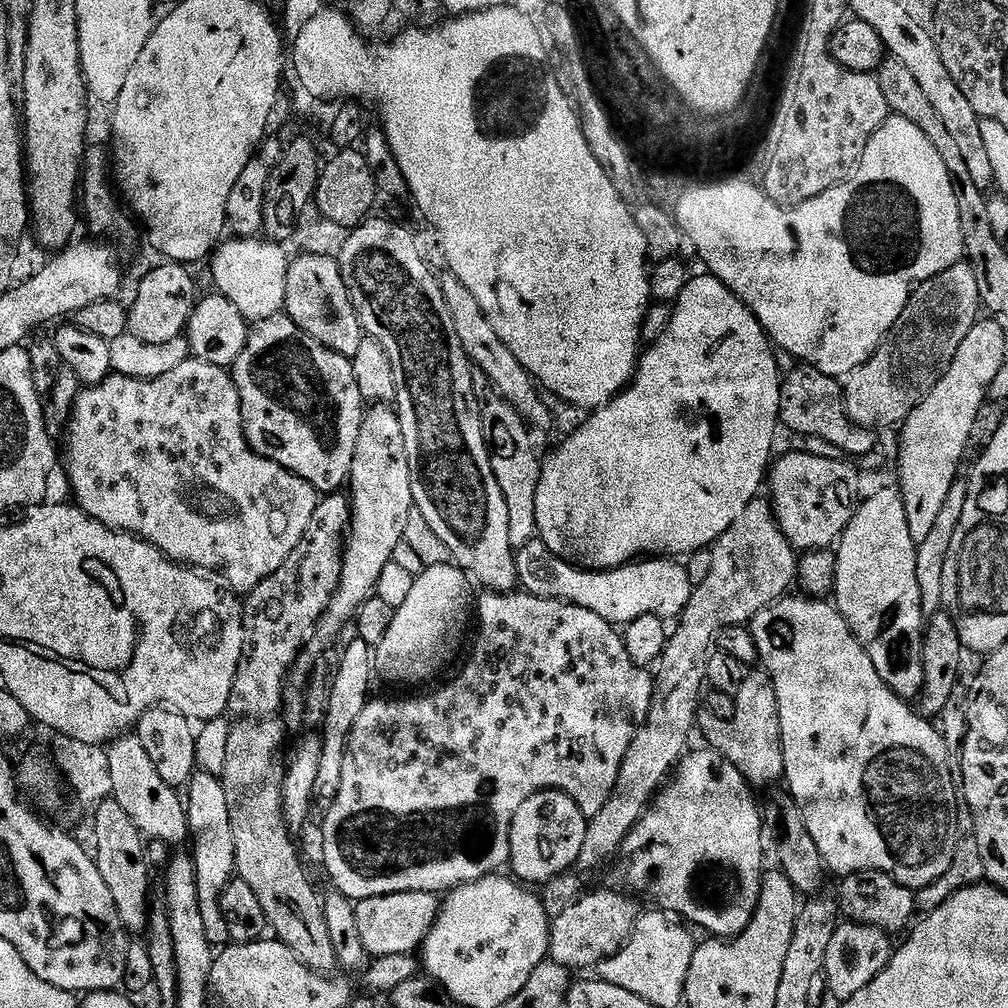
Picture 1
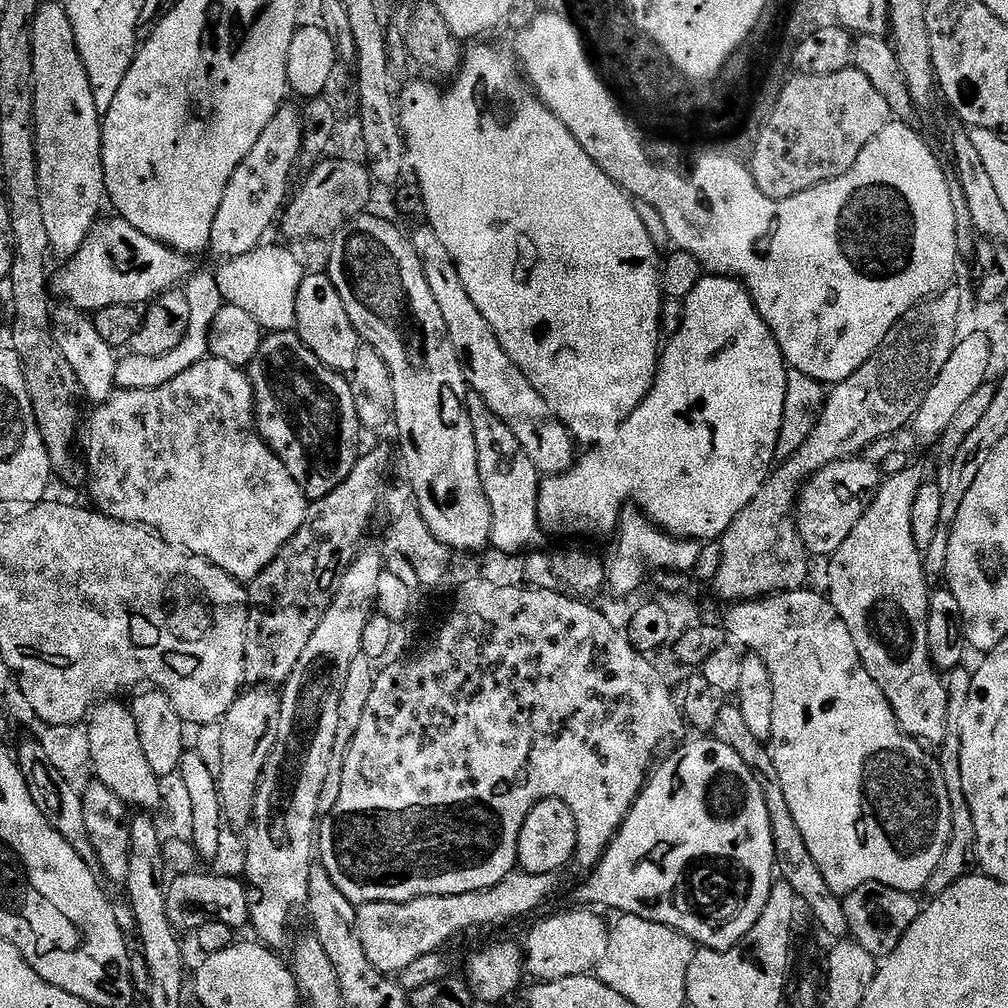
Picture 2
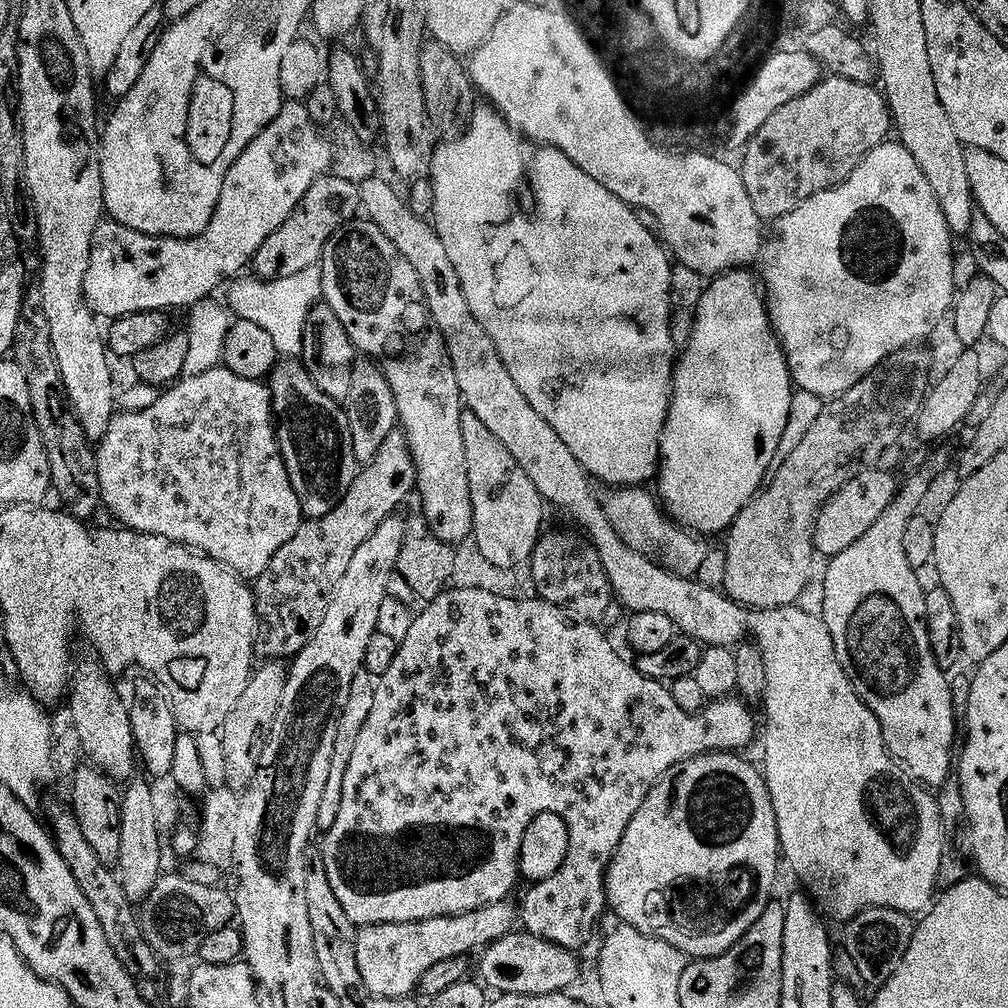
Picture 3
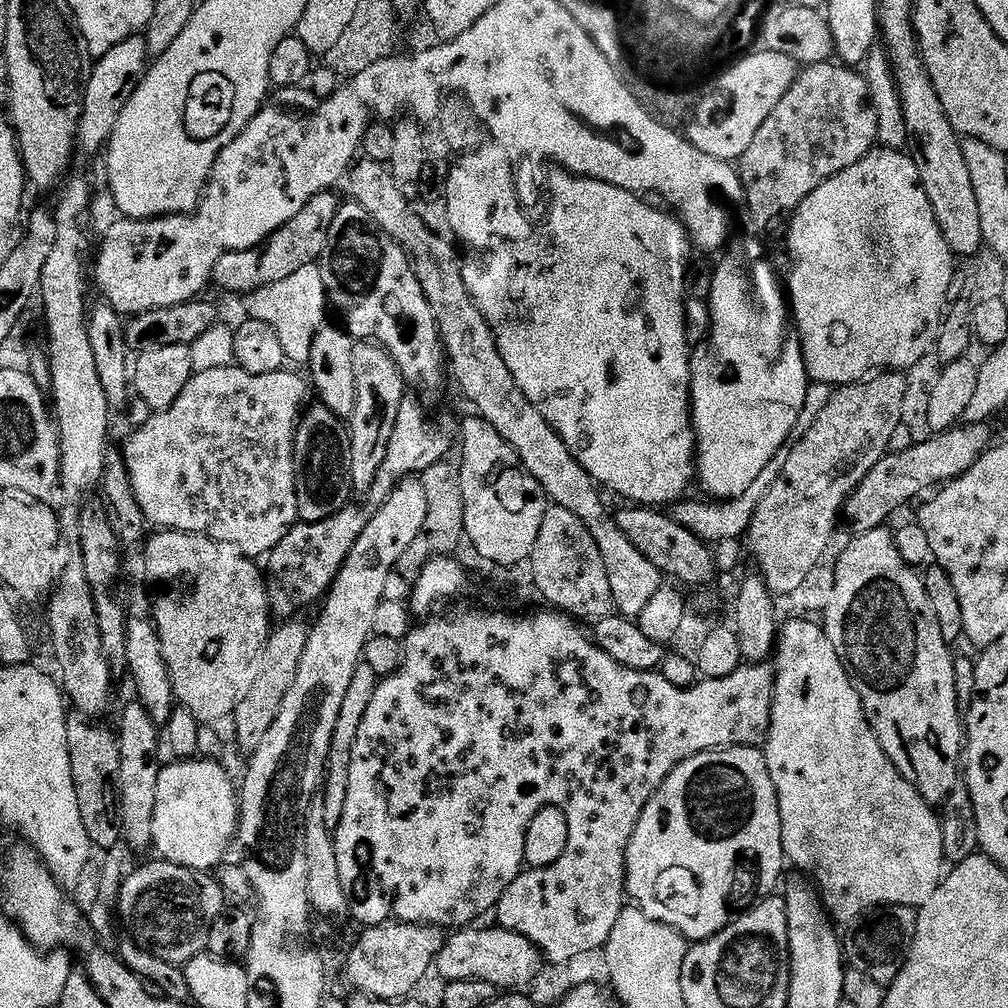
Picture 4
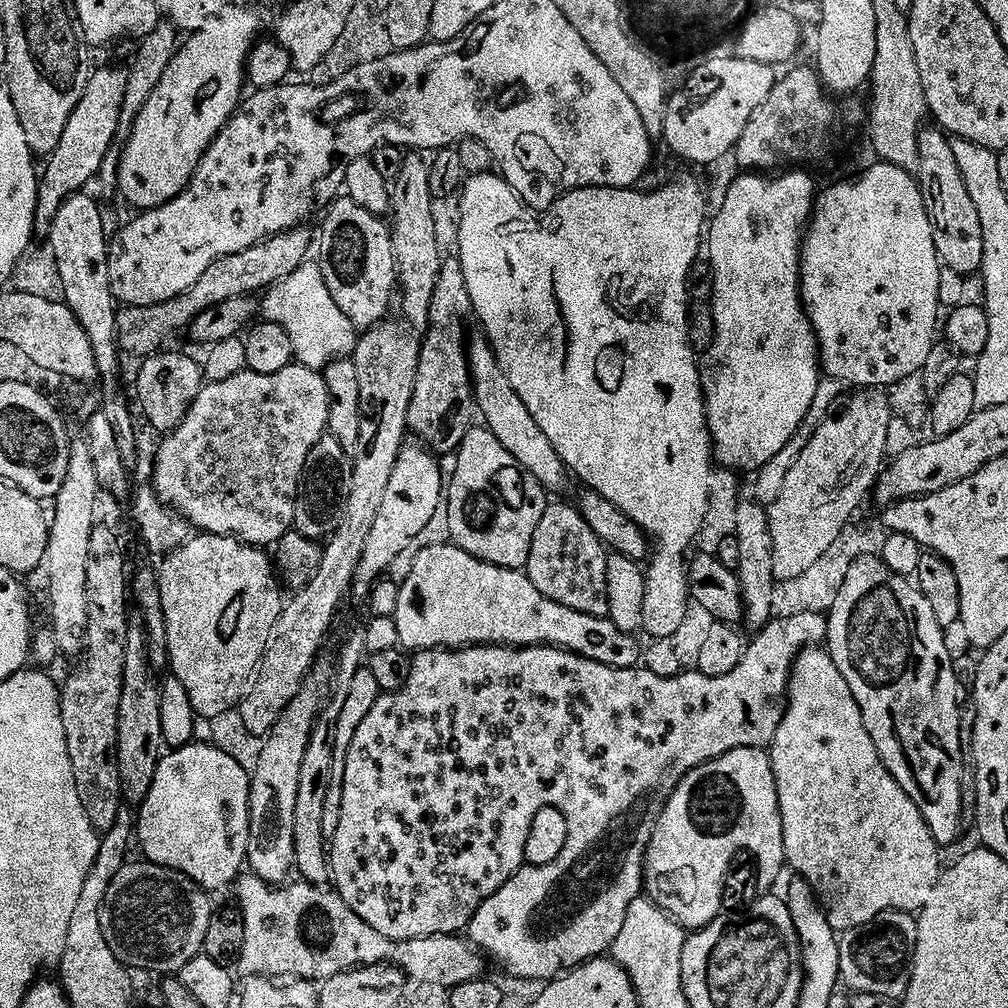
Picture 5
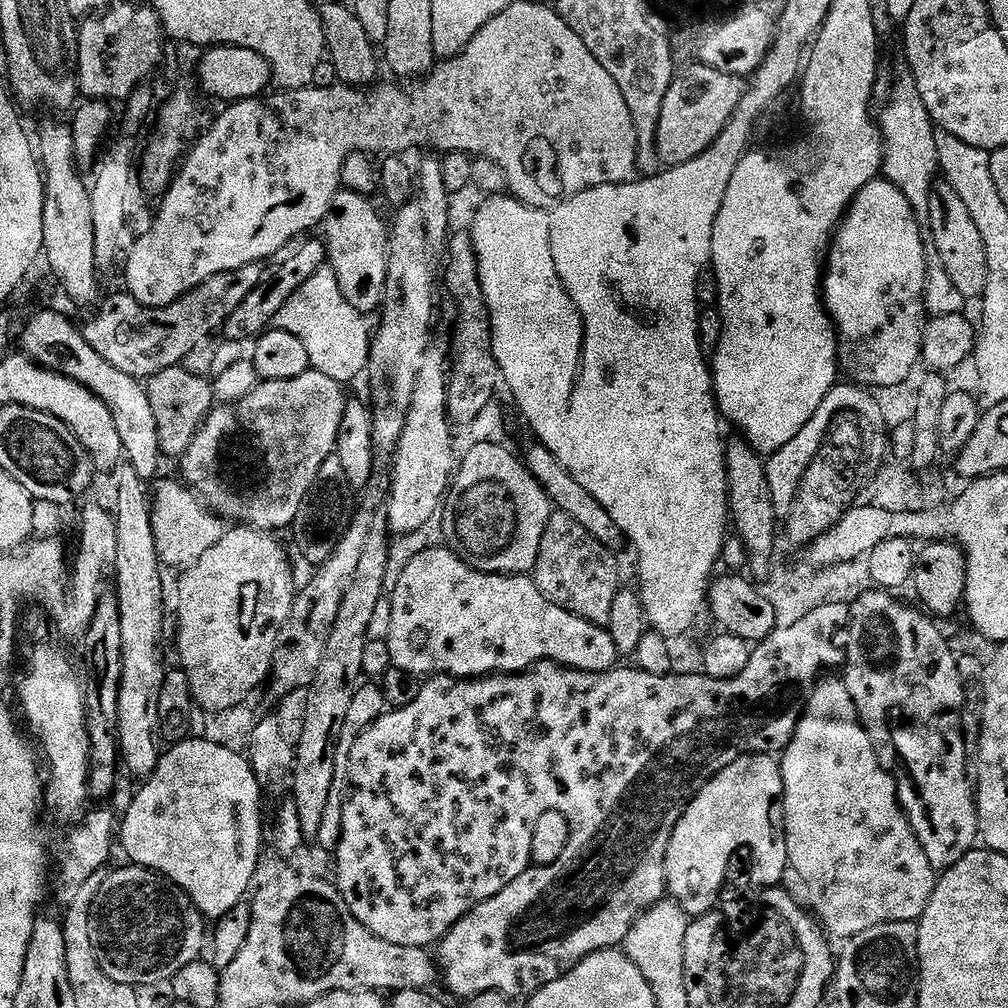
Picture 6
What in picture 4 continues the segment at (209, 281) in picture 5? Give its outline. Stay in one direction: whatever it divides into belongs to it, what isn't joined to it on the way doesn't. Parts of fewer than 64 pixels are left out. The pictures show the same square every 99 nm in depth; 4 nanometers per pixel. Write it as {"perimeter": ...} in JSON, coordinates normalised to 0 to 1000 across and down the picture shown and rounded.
{"perimeter":[[[326,188],[308,196],[284,224],[280,224],[272,232],[268,232],[265,238],[257,246],[245,246],[239,250],[222,250],[220,256],[210,269],[209,281],[223,286],[226,290],[240,290],[247,292],[258,286],[267,286],[273,281],[280,280],[290,272],[296,272],[306,262],[314,261],[323,244],[323,236],[327,232],[327,224],[335,212],[339,198],[333,195],[332,189]]]}

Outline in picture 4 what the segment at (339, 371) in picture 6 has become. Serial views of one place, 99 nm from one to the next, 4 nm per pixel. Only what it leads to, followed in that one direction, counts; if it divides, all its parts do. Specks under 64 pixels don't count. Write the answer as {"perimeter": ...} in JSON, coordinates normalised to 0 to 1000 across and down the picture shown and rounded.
{"perimeter":[[[316,261],[306,262],[300,268],[296,268],[296,272],[290,272],[272,284],[249,290],[243,298],[245,308],[243,311],[249,316],[272,323],[280,339],[283,358],[290,363],[305,362],[308,343],[312,341],[312,331],[315,331],[315,327],[323,321],[321,305],[326,305],[327,302],[325,291],[321,288]]]}

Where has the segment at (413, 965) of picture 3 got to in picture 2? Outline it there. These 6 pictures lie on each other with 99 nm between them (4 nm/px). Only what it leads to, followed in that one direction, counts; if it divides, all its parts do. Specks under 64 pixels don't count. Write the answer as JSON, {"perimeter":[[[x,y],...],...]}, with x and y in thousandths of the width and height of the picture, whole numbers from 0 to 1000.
{"perimeter":[[[513,863],[507,865],[494,879],[484,881],[481,885],[467,885],[457,889],[421,889],[417,895],[393,897],[395,909],[399,913],[377,913],[369,903],[391,903],[391,897],[383,895],[386,901],[379,901],[379,895],[358,897],[356,903],[363,905],[363,911],[354,911],[355,928],[364,950],[371,959],[382,965],[396,965],[407,954],[419,950],[419,946],[438,943],[443,933],[448,933],[463,917],[500,917],[503,913],[512,913],[515,909],[524,909],[531,901],[536,901],[556,881],[556,865],[543,865],[528,869],[526,866]]]}

